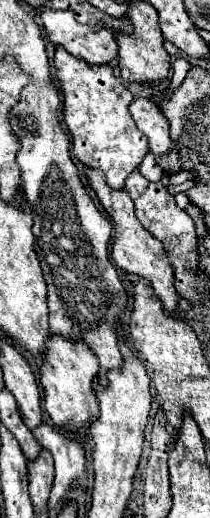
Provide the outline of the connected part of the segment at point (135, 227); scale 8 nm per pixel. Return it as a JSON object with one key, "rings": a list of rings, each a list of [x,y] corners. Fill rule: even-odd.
{"rings":[[[87,169],[87,179],[91,189],[97,193],[103,209],[109,213],[109,219],[115,227],[115,239],[113,239],[113,261],[119,269],[127,271],[127,273],[135,273],[139,277],[145,277],[153,289],[155,295],[163,301],[167,311],[175,311],[177,309],[177,293],[173,287],[173,269],[165,257],[165,249],[161,245],[159,239],[155,239],[143,225],[141,221],[135,217],[135,203],[129,197],[129,193],[125,189],[111,189],[105,181],[105,175],[99,169]]]}

